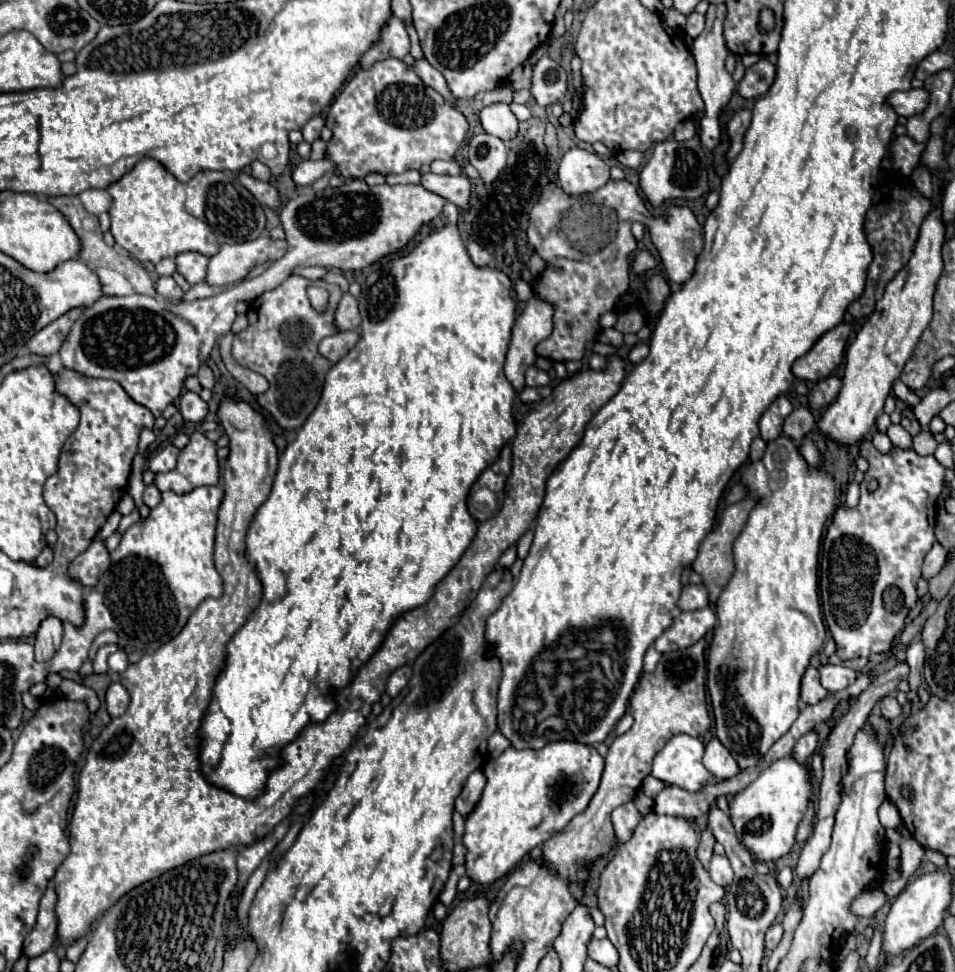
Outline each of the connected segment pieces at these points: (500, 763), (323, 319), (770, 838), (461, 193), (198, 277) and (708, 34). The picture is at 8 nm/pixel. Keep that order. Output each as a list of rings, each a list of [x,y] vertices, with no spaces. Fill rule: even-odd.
[[[550,741],[548,745],[544,745],[544,749],[514,749],[514,747],[508,747],[500,757],[492,759],[492,761],[484,767],[484,775],[486,775],[488,781],[486,781],[482,799],[480,799],[480,803],[476,805],[476,809],[474,809],[474,811],[468,815],[468,819],[466,819],[466,831],[464,831],[464,839],[462,839],[464,845],[466,845],[466,849],[468,849],[468,853],[466,853],[466,875],[468,875],[470,879],[478,881],[478,883],[484,883],[484,885],[486,885],[486,883],[492,883],[492,881],[496,881],[496,879],[500,879],[500,877],[504,877],[514,865],[518,865],[518,863],[522,861],[522,857],[524,857],[532,847],[540,847],[540,845],[542,845],[544,841],[548,841],[552,835],[560,833],[560,831],[572,821],[574,815],[582,813],[582,811],[588,807],[592,795],[596,793],[596,789],[598,789],[598,785],[600,785],[602,771],[604,771],[604,757],[598,753],[598,749],[592,747],[592,745],[586,745],[586,743],[578,743],[578,741]]]
[[[290,275],[280,287],[262,293],[250,303],[248,309],[248,329],[234,335],[232,355],[234,359],[264,375],[270,383],[270,389],[258,397],[260,407],[268,409],[280,427],[298,429],[308,419],[308,415],[318,405],[324,377],[332,367],[328,359],[320,357],[318,343],[334,335],[338,329],[334,327],[334,311],[342,293],[338,285],[326,285],[324,281],[310,283],[304,277]],[[310,285],[320,285],[330,293],[328,307],[324,311],[316,311],[306,299],[306,289]]]
[[[784,757],[766,767],[730,801],[730,821],[734,823],[734,831],[756,861],[776,861],[792,849],[796,827],[804,817],[812,793],[810,769],[796,763],[792,757]]]
[[[426,173],[422,175],[422,185],[432,191],[442,195],[444,199],[448,199],[450,203],[454,203],[462,213],[468,213],[470,205],[468,205],[468,197],[470,197],[470,181],[468,177],[456,175],[434,175],[434,173]]]
[[[180,253],[176,259],[176,271],[190,283],[196,285],[204,281],[206,277],[206,267],[208,267],[208,257],[202,253]]]
[[[710,3],[708,11],[706,11],[706,27],[692,43],[692,55],[694,55],[696,65],[698,65],[698,89],[700,89],[700,95],[702,95],[704,103],[706,103],[706,115],[700,121],[700,143],[706,149],[714,149],[718,145],[718,141],[720,141],[718,115],[720,115],[722,107],[730,101],[730,97],[732,97],[732,93],[736,89],[736,83],[734,83],[732,75],[724,69],[724,61],[726,61],[726,57],[730,53],[728,47],[726,47],[724,35],[722,35],[724,17],[726,17],[726,5],[724,3],[718,3],[718,5]]]

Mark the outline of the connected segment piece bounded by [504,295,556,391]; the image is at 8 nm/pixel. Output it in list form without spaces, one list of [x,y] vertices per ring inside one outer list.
[[[532,295],[514,323],[504,373],[516,391],[524,389],[524,373],[536,361],[536,345],[552,333],[554,311],[556,307],[552,303]]]

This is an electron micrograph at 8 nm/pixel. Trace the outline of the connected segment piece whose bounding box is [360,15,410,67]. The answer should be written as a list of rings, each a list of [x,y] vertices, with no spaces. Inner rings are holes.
[[[392,15],[386,21],[386,25],[380,29],[378,41],[374,41],[370,45],[370,49],[362,55],[360,65],[370,67],[374,61],[388,59],[388,57],[404,59],[408,55],[408,51],[410,51],[410,39],[404,29],[404,23],[396,15]]]

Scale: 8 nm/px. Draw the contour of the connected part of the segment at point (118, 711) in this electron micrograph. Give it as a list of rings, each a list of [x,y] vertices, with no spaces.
[[[112,683],[106,691],[106,705],[108,705],[110,717],[120,717],[130,705],[128,691],[120,683]]]

